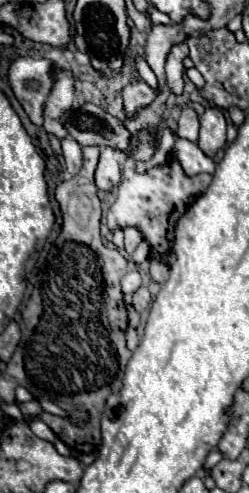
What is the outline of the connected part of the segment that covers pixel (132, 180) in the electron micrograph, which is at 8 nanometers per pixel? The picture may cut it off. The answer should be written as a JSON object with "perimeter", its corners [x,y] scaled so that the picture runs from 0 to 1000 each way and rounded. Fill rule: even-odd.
{"perimeter":[[[562,268],[554,284],[562,284],[562,292],[514,312],[514,325],[498,333],[490,369],[474,377],[474,402],[434,430],[434,458],[450,467],[506,462],[506,458],[554,458],[562,462],[562,471],[578,475],[578,483],[594,487],[594,495],[610,503],[610,511],[602,511],[602,560],[610,560],[610,568],[651,576],[675,564],[675,540],[659,535],[659,515],[691,499],[699,458],[707,458],[715,442],[739,434],[739,426],[779,410],[779,402],[843,377],[851,357],[843,353],[795,353],[795,357],[755,361],[699,320],[691,320],[691,337],[659,333],[651,341],[602,341],[578,353],[562,353],[562,349],[546,349],[546,329],[554,325],[594,329],[627,300],[618,300],[618,276],[602,276],[586,268]]]}

